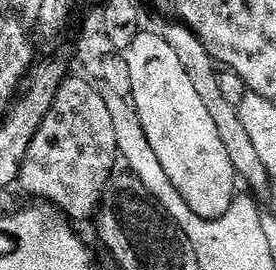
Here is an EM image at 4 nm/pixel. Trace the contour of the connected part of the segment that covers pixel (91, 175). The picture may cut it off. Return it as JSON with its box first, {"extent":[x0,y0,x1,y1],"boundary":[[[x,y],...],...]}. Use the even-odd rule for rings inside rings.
{"extent":[16,75,118,222],"boundary":[[[69,75],[61,82],[52,108],[26,146],[16,183],[17,189],[34,197],[31,199],[57,207],[67,219],[74,222],[91,219],[97,213],[102,194],[113,175],[114,164],[118,162],[115,132],[112,130],[105,95],[89,79],[78,76]]]}

